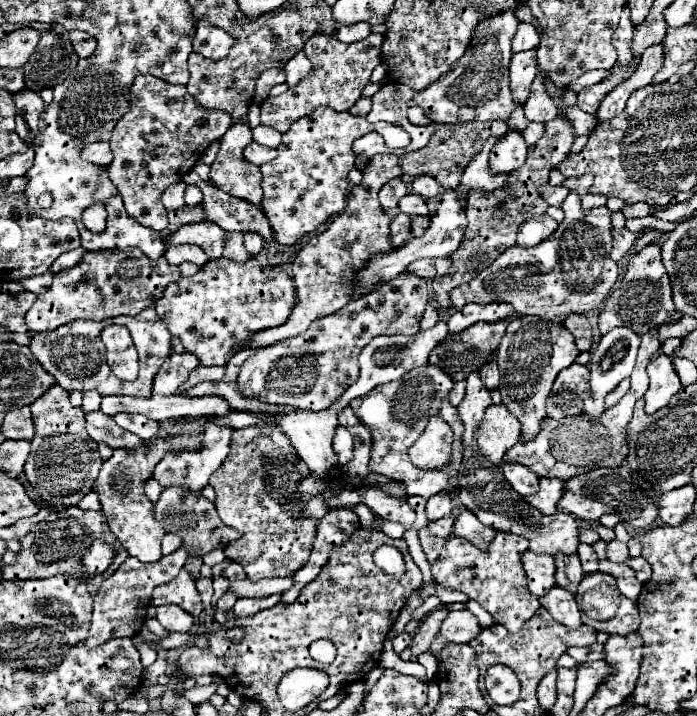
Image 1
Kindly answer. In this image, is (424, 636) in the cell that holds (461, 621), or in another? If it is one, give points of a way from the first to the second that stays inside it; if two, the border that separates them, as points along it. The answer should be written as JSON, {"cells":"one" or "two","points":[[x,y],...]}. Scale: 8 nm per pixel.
{"cells":"two","points":[[430,651],[432,650],[433,642],[439,635],[442,623],[447,619],[447,616],[449,615],[449,611]]}

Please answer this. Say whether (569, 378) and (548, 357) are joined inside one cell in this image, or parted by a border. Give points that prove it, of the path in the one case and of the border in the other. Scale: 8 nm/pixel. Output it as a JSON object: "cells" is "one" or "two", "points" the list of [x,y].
{"cells":"two","points":[[547,417],[546,401],[550,396],[559,372],[575,363]]}

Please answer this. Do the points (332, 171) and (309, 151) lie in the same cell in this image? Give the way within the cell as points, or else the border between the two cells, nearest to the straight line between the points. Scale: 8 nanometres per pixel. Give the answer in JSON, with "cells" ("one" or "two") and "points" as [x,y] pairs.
{"cells":"one","points":[[321,160]]}

